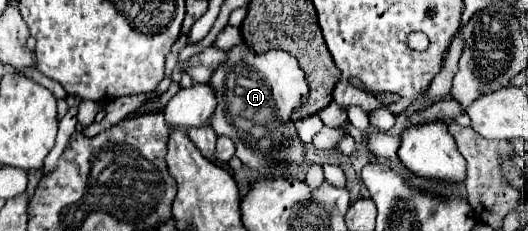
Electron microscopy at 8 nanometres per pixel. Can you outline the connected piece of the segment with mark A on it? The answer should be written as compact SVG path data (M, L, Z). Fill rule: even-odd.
M244 44L234 46L232 54L210 78L216 86L218 108L212 116L212 128L218 136L228 136L236 144L236 156L260 178L288 176L284 164L306 164L304 142L298 138L292 112L296 112L310 94L310 86L298 60L284 50L252 54Z

